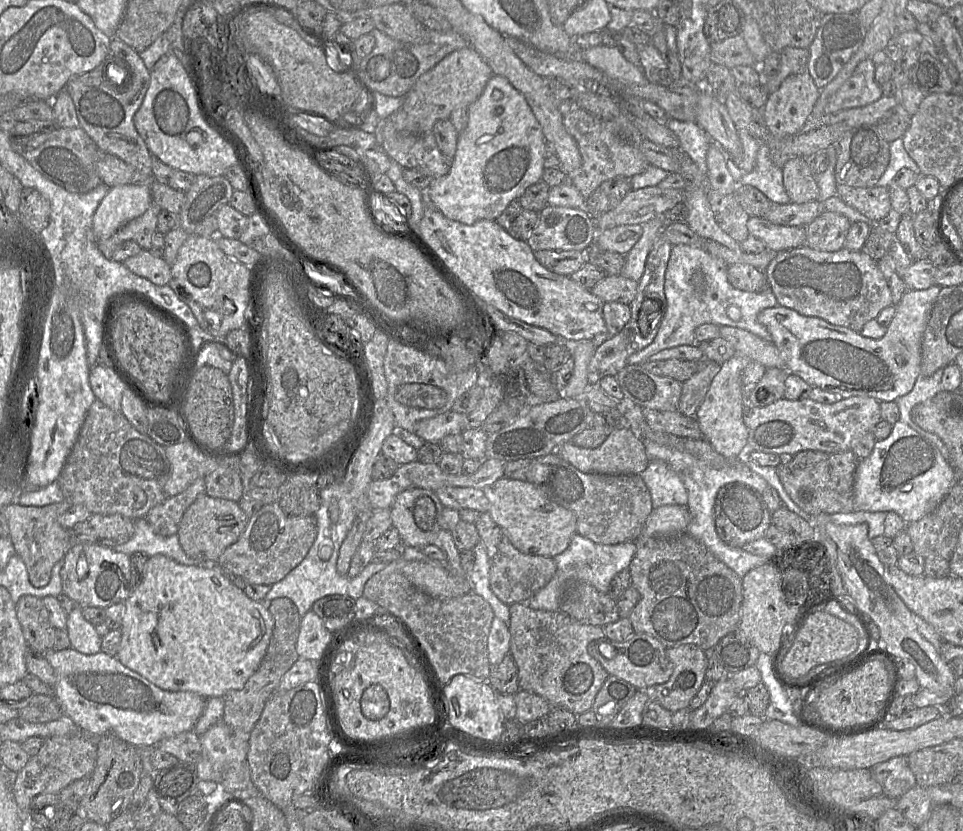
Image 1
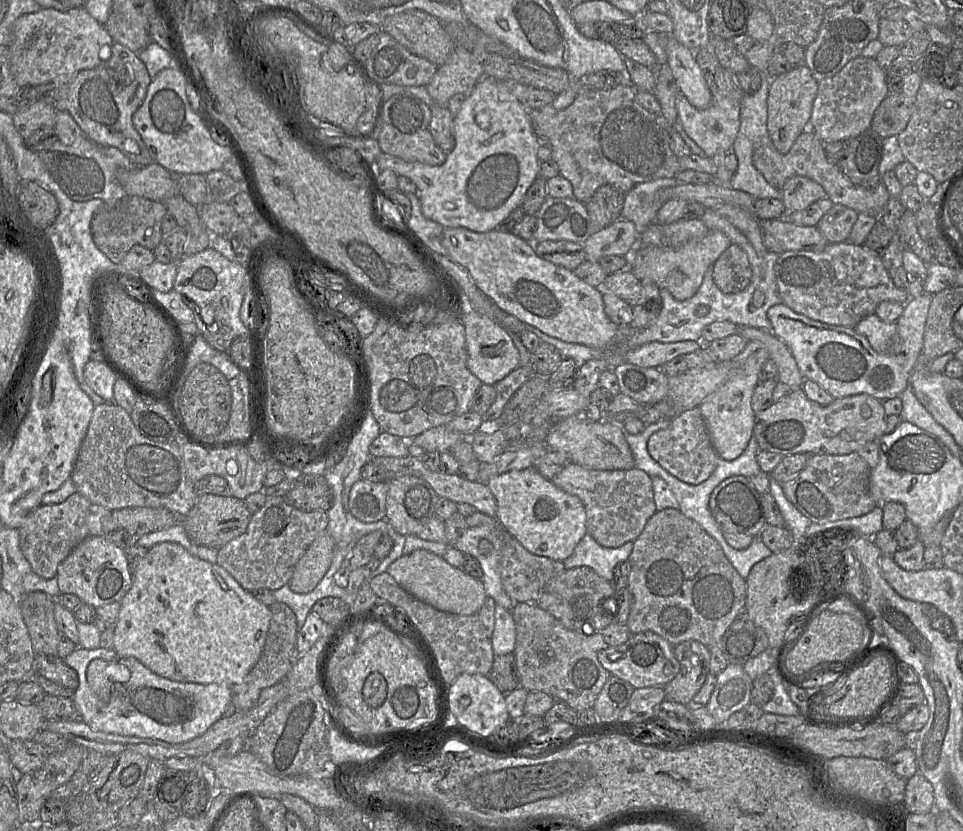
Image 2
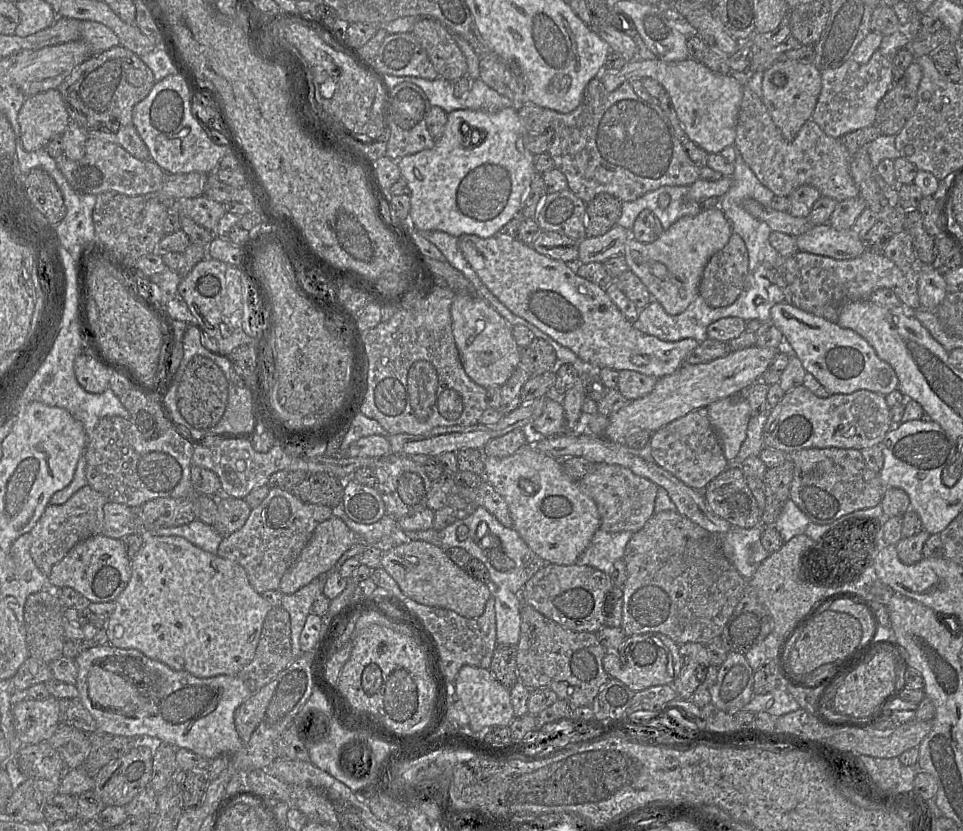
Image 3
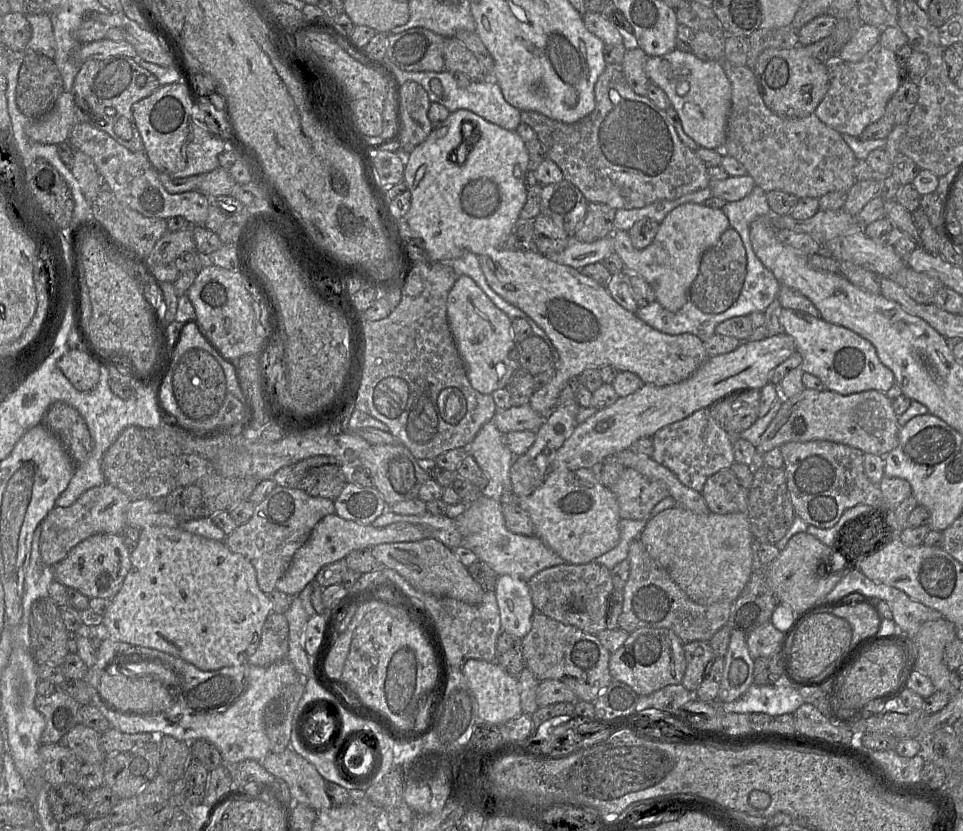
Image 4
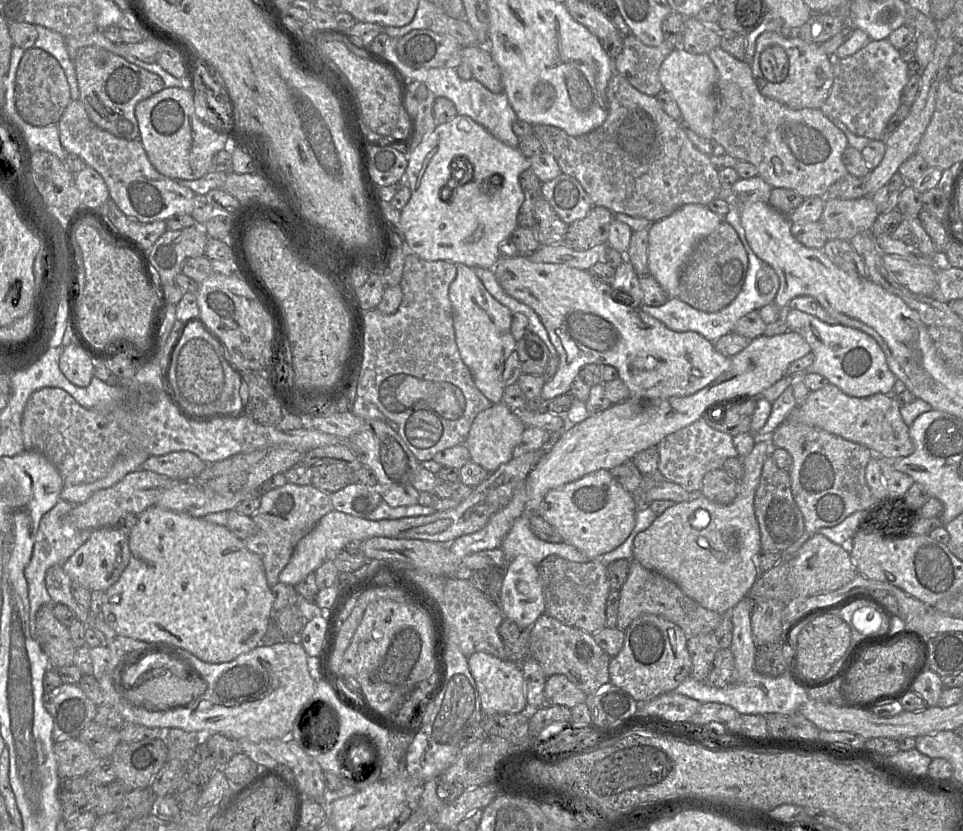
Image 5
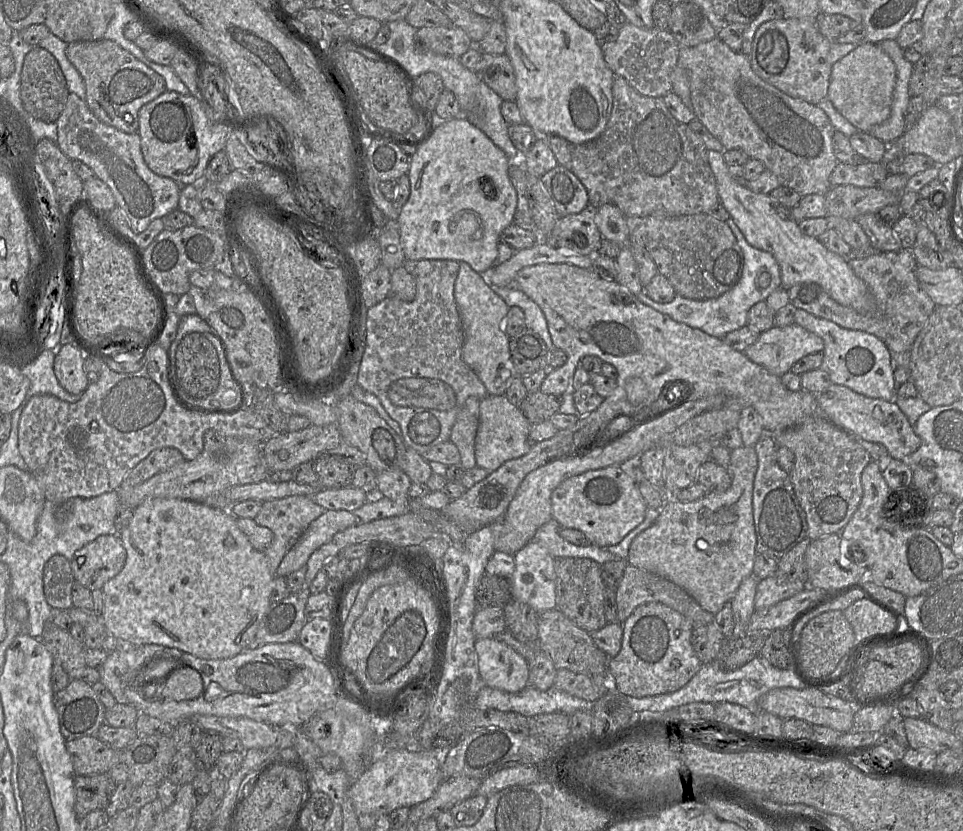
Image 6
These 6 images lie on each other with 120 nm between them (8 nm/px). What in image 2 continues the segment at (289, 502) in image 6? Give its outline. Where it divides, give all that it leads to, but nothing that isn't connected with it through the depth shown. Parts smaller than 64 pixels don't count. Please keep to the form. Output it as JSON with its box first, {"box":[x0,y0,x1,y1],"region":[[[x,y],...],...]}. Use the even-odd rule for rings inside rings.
{"box":[217,496,328,591],"region":[[[266,496],[264,505],[255,512],[241,535],[233,538],[218,549],[217,564],[228,571],[247,591],[260,588],[275,591],[288,584],[295,565],[320,532],[325,532],[328,525],[327,512],[305,512],[291,506],[284,497]]]}

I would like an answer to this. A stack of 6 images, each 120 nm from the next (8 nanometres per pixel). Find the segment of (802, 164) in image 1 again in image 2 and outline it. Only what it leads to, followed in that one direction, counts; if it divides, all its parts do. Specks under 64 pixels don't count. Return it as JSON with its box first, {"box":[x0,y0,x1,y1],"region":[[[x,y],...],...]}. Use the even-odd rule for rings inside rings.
{"box":[782,176,827,214],"region":[[[804,176],[789,178],[782,188],[782,194],[785,214],[804,210],[827,196],[820,184]]]}

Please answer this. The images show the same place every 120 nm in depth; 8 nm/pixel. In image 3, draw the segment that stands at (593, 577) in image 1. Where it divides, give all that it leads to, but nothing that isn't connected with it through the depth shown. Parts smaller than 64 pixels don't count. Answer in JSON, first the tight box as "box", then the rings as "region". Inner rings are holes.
{"box":[575,529,632,576],"region":[[[599,529],[575,564],[591,566],[611,576],[615,570],[614,563],[623,559],[626,545],[632,535],[630,531],[610,533]]]}

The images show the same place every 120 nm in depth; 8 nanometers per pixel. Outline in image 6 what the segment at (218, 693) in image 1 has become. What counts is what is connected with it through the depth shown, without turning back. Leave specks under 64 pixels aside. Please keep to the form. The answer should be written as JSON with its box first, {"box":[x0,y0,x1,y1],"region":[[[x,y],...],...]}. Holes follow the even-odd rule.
{"box":[102,498,274,659],"region":[[[148,498],[134,508],[130,523],[118,530],[126,550],[126,559],[121,571],[103,585],[102,622],[124,645],[158,644],[180,652],[190,653],[202,659],[226,659],[246,650],[253,641],[261,621],[270,606],[270,594],[274,575],[263,551],[255,549],[237,525],[237,518],[229,509],[210,507],[202,502],[177,498]]]}

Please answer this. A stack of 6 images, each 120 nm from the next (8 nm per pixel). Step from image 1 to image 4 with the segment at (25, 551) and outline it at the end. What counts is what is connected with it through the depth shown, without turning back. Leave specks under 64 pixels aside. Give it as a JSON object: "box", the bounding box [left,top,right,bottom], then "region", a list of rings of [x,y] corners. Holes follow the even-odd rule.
{"box":[39,483,131,566],"region":[[[104,483],[85,491],[72,505],[52,508],[41,521],[39,548],[42,561],[54,566],[84,539],[98,533],[120,534],[127,525],[126,508],[131,499],[118,488]]]}

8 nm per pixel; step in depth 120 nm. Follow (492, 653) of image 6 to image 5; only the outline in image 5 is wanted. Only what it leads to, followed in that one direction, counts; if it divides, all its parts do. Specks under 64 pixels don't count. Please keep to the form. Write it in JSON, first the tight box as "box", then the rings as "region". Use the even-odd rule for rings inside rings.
{"box":[468,651,526,714],"region":[[[479,651],[468,657],[468,666],[478,688],[483,713],[516,714],[526,711],[525,680],[519,663]]]}

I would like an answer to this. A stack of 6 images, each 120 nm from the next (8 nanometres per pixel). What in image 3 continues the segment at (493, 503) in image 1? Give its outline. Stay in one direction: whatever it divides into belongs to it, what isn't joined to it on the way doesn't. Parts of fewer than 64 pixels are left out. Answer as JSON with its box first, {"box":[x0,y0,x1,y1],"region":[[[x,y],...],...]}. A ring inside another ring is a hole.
{"box":[483,438,601,566],"region":[[[531,438],[529,444],[520,448],[514,454],[508,457],[497,458],[497,457],[483,455],[483,463],[484,463],[484,476],[486,477],[486,482],[488,482],[506,501],[509,508],[510,516],[513,520],[513,529],[517,531],[517,533],[524,540],[524,542],[530,547],[530,549],[540,558],[542,558],[547,564],[556,564],[561,566],[570,566],[575,564],[577,558],[589,546],[596,531],[600,529],[601,520],[594,500],[590,496],[588,496],[585,492],[582,491],[577,481],[572,480],[564,473],[561,460],[554,459],[552,457],[546,456],[543,453],[538,452],[532,446],[532,438]],[[521,478],[525,478],[532,481],[535,487],[535,492],[533,494],[525,494],[520,489],[519,480]]]}

